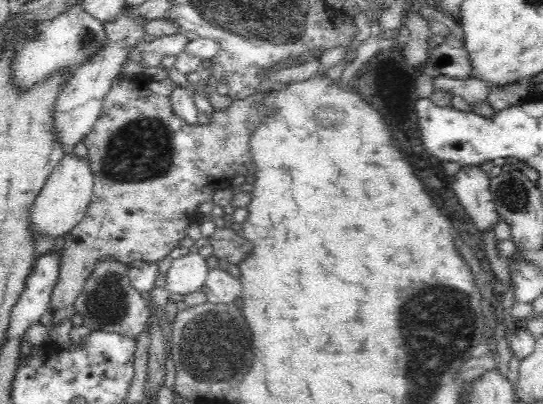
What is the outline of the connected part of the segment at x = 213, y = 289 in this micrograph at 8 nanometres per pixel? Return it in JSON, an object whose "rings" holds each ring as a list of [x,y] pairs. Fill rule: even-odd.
{"rings":[[[209,269],[202,290],[208,297],[207,301],[215,305],[230,306],[235,298],[241,296],[241,281],[232,277],[228,271]]]}

